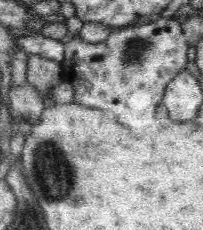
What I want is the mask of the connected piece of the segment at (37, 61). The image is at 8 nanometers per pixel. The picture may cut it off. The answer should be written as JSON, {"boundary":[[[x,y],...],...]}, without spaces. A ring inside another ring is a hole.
{"boundary":[[[27,55],[27,83],[34,85],[38,91],[49,91],[62,81],[62,65],[42,55]]]}

